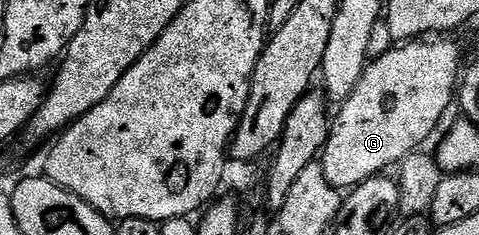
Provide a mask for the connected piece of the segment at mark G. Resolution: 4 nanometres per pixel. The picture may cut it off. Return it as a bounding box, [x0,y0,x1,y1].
[320,40,460,192]

